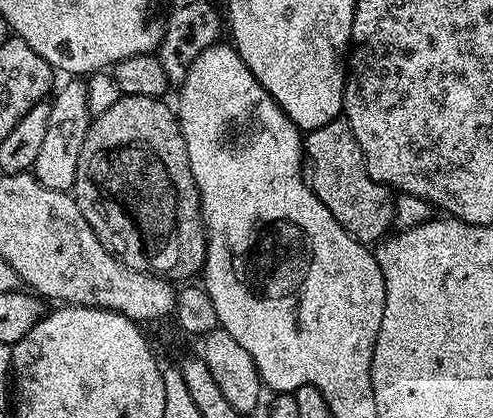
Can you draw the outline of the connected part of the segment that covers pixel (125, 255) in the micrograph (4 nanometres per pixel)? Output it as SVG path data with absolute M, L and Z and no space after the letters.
M120 95L105 113L92 118L77 161L73 198L101 245L129 269L148 271L172 281L187 281L190 275L198 276L203 270L207 230L203 227L199 191L189 169L179 120L176 112L163 102L162 98Z

